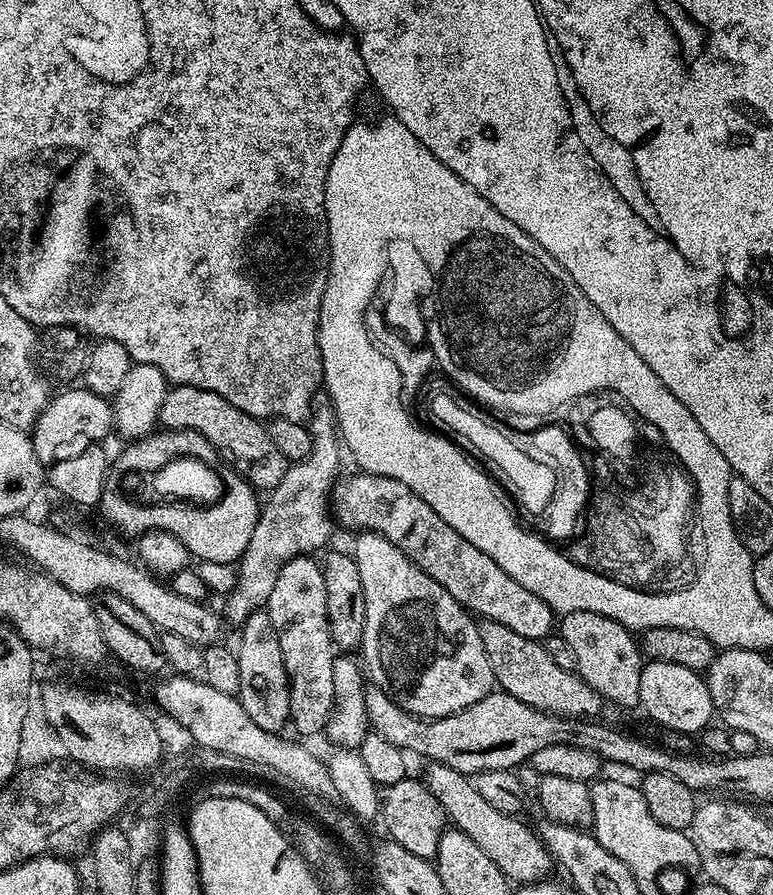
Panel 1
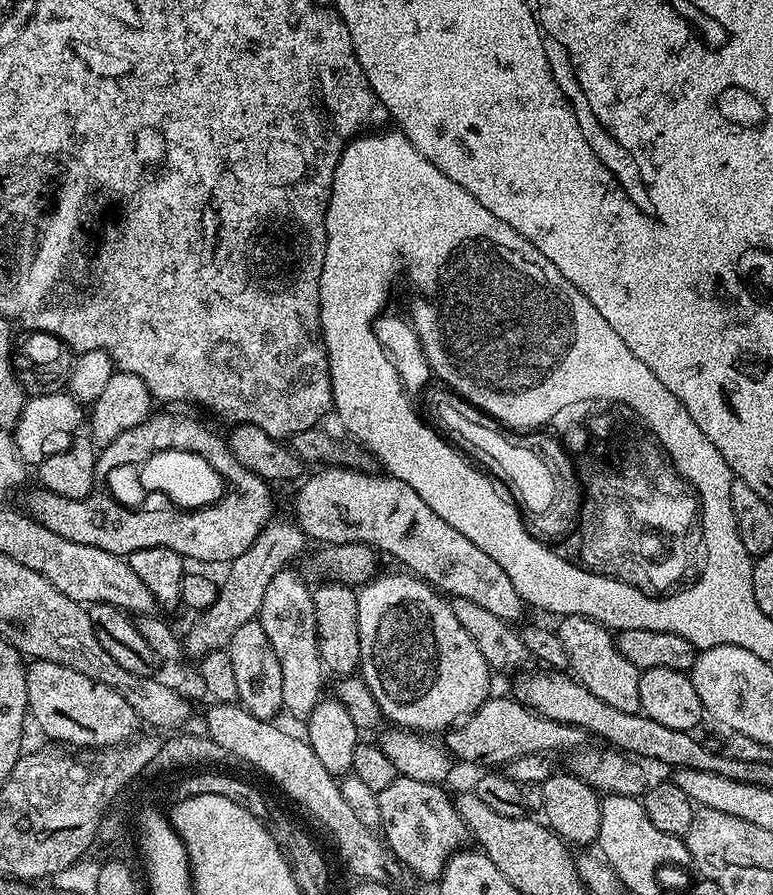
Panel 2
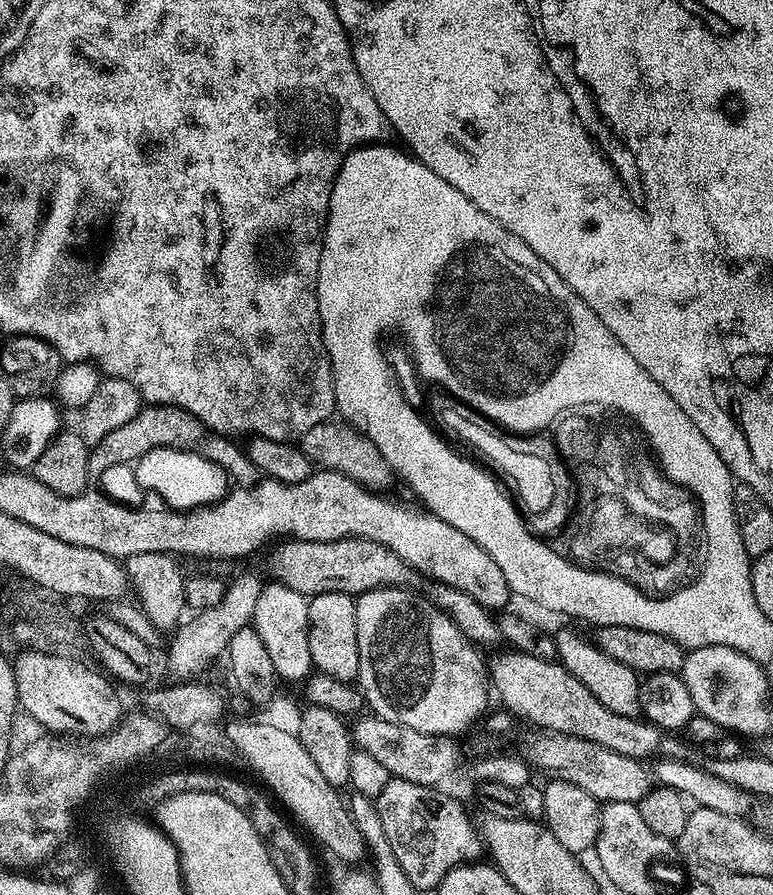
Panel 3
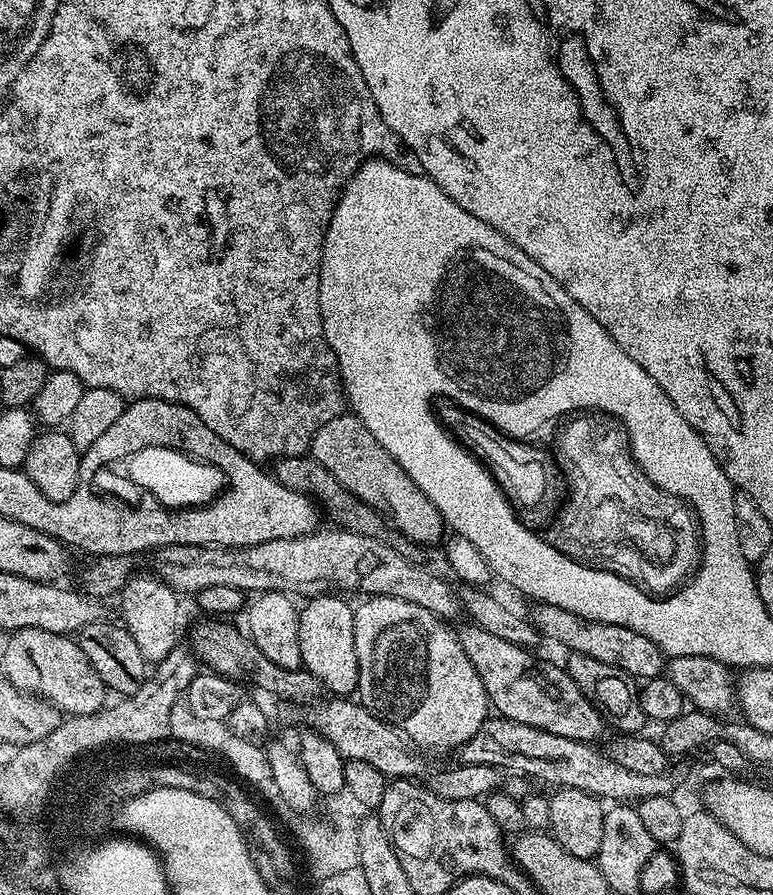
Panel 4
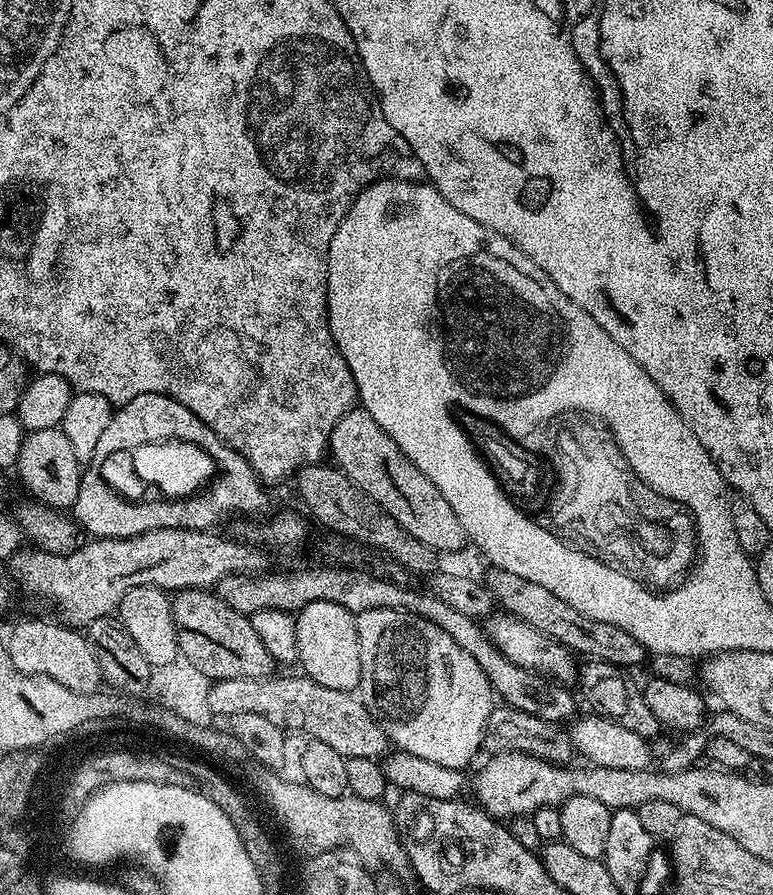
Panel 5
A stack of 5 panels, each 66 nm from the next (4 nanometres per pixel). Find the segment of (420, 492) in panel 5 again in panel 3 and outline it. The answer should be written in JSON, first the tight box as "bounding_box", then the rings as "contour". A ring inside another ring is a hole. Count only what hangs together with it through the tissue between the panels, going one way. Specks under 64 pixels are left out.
{"bounding_box":[299,422,394,494],"contour":[[[325,422],[314,426],[314,430],[306,430],[306,434],[300,437],[299,447],[304,449],[304,455],[309,461],[312,460],[321,469],[329,472],[340,472],[346,478],[350,478],[361,487],[369,489],[377,494],[383,493],[394,481],[392,467],[386,462],[386,458],[370,442],[359,428],[348,422]]]}

